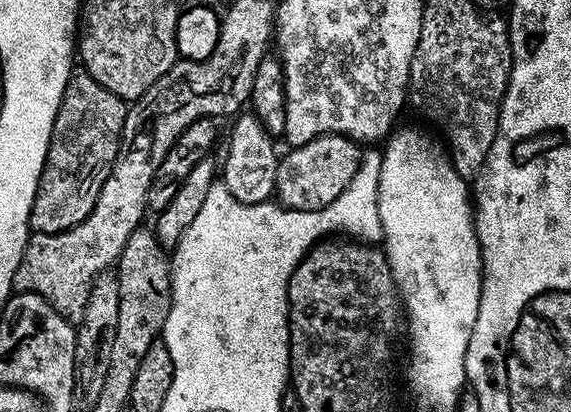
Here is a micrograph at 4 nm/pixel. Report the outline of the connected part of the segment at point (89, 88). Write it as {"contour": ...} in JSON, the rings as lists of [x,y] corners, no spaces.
{"contour":[[[74,69],[69,74],[29,214],[30,232],[54,235],[87,221],[121,148],[126,110],[126,100],[103,89],[91,73]]]}

